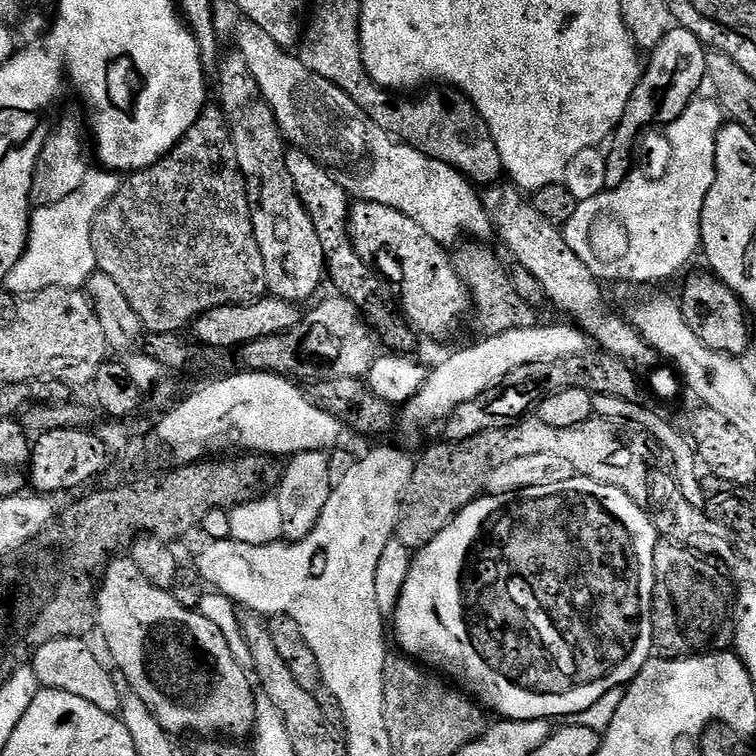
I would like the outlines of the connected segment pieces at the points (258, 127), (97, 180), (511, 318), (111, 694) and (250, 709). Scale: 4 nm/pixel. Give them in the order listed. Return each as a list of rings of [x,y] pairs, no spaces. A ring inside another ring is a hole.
[[[232,50],[223,60],[224,57],[218,64],[218,104],[224,110],[240,173],[246,182],[254,238],[258,242],[258,250],[262,250],[269,293],[293,302],[308,300],[326,280],[326,261],[318,242],[318,230],[314,230],[314,222],[310,222],[310,214],[294,190],[294,178],[290,178],[290,170],[286,170],[286,141],[280,135],[276,115],[272,113],[262,90],[258,90],[258,82],[254,82],[254,74],[250,74],[250,66],[246,66],[246,58],[242,58],[240,51]]]
[[[89,170],[82,186],[70,194],[70,198],[62,198],[62,202],[54,202],[50,206],[36,208],[31,213],[28,222],[28,245],[24,247],[24,253],[18,258],[14,270],[6,274],[2,281],[2,288],[13,296],[33,296],[35,292],[41,292],[47,288],[79,288],[87,285],[93,272],[97,271],[96,255],[92,245],[92,224],[99,212],[111,202],[114,194],[120,189],[121,177],[111,170]]]
[[[468,242],[465,248],[457,247],[455,249],[457,252],[454,252],[456,268],[464,283],[467,284],[469,292],[472,293],[474,312],[477,312],[476,320],[480,323],[481,333],[484,336],[497,336],[506,330],[537,327],[537,309],[522,302],[518,290],[514,290],[509,269],[507,267],[504,269],[500,265],[499,258],[487,248],[488,246],[484,242]]]
[[[75,636],[46,642],[46,646],[42,646],[32,655],[30,667],[34,670],[41,688],[62,690],[77,698],[86,698],[86,702],[98,706],[98,710],[119,713],[122,708],[121,685],[118,680],[116,685],[115,678],[104,669],[103,662],[92,653],[91,646],[84,643],[88,642]]]
[[[131,558],[119,559],[109,563],[99,581],[96,622],[113,662],[124,671],[123,683],[132,687],[129,688],[131,695],[142,698],[150,714],[154,714],[156,721],[170,734],[197,732],[195,735],[200,738],[244,738],[240,736],[254,732],[258,711],[258,699],[252,689],[254,680],[236,661],[237,653],[222,630],[199,610],[180,605],[169,589],[146,582]]]

